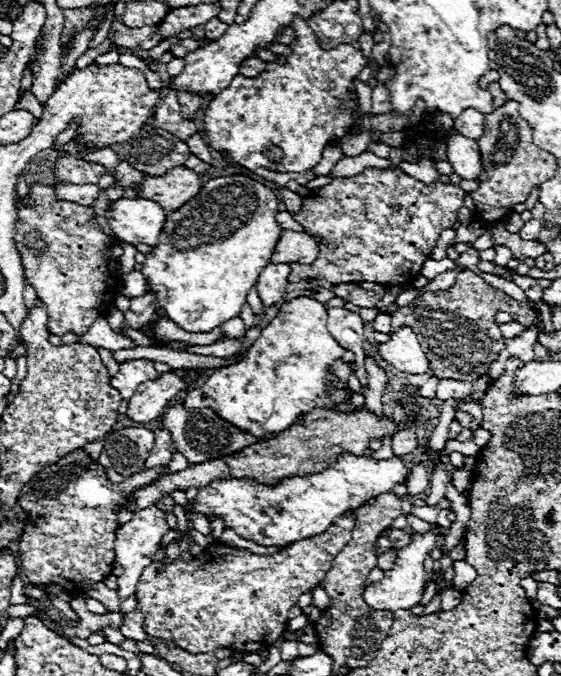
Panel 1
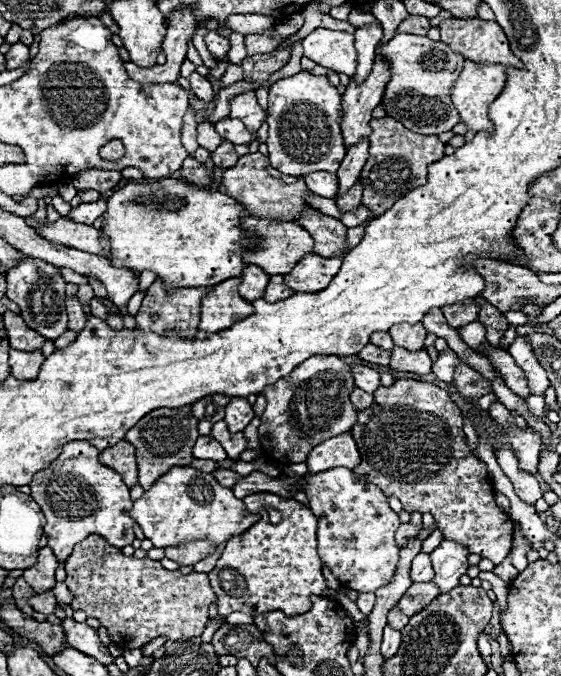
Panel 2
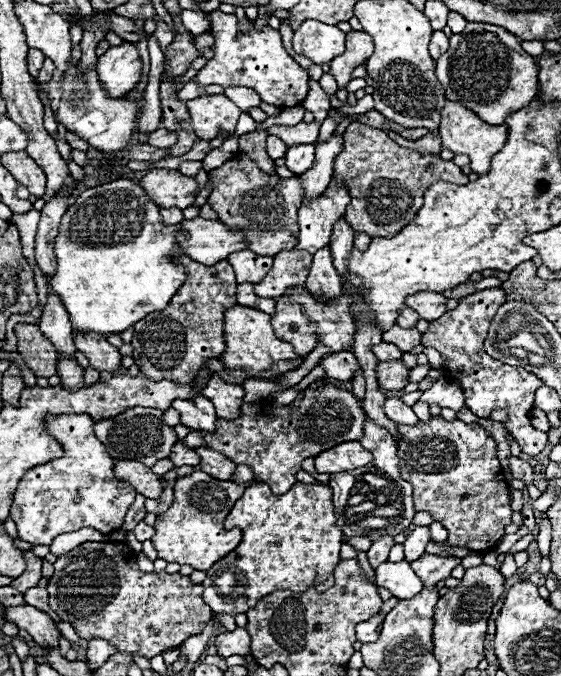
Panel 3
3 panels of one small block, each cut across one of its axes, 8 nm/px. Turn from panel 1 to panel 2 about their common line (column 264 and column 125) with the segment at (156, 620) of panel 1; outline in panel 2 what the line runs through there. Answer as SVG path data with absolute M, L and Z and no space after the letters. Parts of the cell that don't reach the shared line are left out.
M96 534L74 546L64 568L66 586L74 592L72 608L96 618L108 630L112 642L124 646L124 650L142 648L158 636L170 640L200 636L210 620L208 606L216 600L206 574L170 572L158 560L124 556L120 548L110 546Z

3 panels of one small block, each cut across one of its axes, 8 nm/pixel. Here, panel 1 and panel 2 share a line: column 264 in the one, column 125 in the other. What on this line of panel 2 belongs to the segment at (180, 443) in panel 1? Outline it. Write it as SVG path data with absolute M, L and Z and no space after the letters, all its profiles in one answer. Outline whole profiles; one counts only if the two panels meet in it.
M156 408L156 412L148 412L126 436L136 448L136 464L138 464L138 482L146 490L154 480L158 480L172 466L190 466L194 456L192 448L198 440L198 420L192 416L192 408Z

